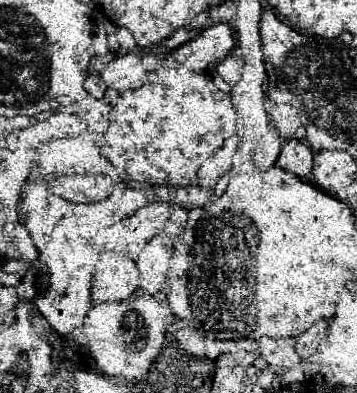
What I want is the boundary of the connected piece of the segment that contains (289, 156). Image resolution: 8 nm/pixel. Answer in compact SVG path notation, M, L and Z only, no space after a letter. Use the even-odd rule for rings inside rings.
M290 137L280 151L278 165L284 171L290 171L294 175L308 175L312 171L312 159L314 159L314 149L300 143L298 139Z

